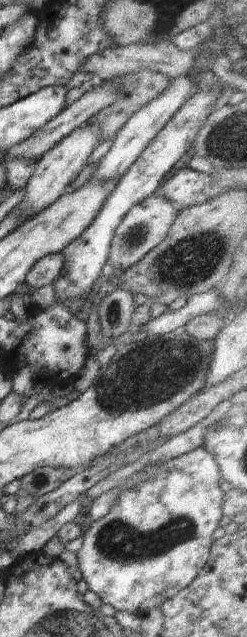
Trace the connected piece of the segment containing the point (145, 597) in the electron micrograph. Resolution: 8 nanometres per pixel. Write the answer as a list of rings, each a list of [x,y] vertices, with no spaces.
[[[198,447],[189,453],[170,459],[167,463],[162,463],[158,466],[154,465],[151,468],[151,475],[139,471],[122,481],[122,486],[108,514],[85,526],[83,535],[81,536],[83,544],[77,552],[77,568],[82,572],[82,578],[88,585],[87,590],[96,593],[104,604],[110,604],[117,611],[126,610],[129,613],[142,615],[146,614],[149,610],[158,609],[164,601],[172,599],[175,594],[178,594],[179,590],[186,588],[196,578],[198,572],[206,566],[213,543],[212,534],[214,534],[214,530],[226,522],[221,507],[226,491],[223,489],[223,478],[218,463],[214,455],[204,447]]]

